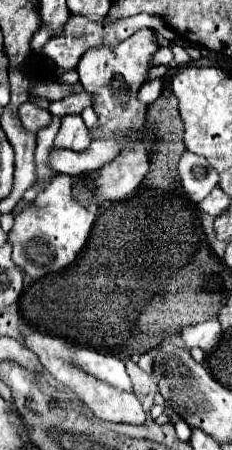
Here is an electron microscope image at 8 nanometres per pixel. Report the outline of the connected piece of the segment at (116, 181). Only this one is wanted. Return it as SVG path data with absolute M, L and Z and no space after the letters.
M140 30L120 42L114 48L92 48L88 50L76 70L80 74L80 82L84 90L92 98L92 108L98 116L98 126L90 130L92 140L106 140L106 138L122 138L120 152L112 158L112 162L104 164L92 174L94 182L94 204L102 204L104 200L122 200L130 192L138 188L142 178L150 166L150 152L156 140L154 134L148 134L146 128L146 104L138 100L138 90L144 84L148 70L152 68L152 56L158 50L156 34L152 30Z

